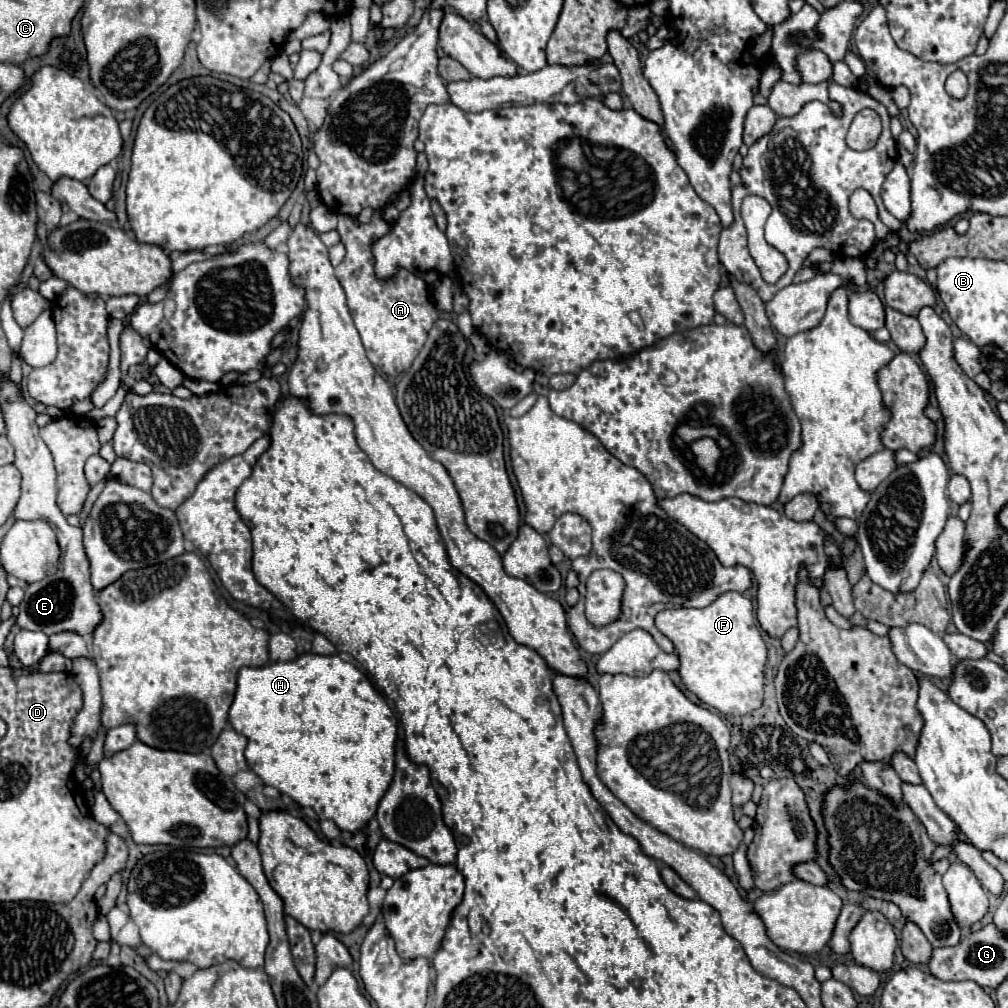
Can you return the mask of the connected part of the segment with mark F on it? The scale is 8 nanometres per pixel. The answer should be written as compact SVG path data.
M726 592L710 606L698 608L678 608L678 610L662 610L656 616L656 628L672 640L676 646L680 668L678 674L700 702L722 714L750 714L762 704L762 684L764 684L764 664L766 664L766 644L762 642L760 630L756 626L754 608L748 598L738 592Z

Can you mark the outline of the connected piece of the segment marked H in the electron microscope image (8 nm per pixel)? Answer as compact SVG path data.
M302 654L296 660L274 662L262 668L240 668L228 722L248 738L244 750L252 772L268 786L316 810L320 820L332 820L340 830L360 830L374 818L382 794L394 776L398 718L370 678L338 654Z

